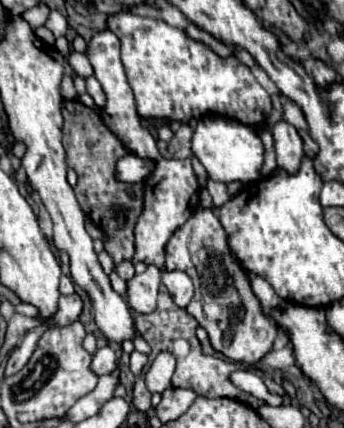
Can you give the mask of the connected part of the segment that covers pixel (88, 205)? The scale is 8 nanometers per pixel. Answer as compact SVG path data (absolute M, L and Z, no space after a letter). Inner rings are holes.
M63 100L61 104L63 112L63 146L67 152L67 166L73 168L79 176L75 190L75 196L79 200L79 206L95 226L101 226L105 234L105 252L113 258L115 266L119 266L123 260L133 260L135 254L135 224L137 218L143 212L143 184L125 184L115 178L115 164L119 158L127 156L129 150L125 144L105 126L99 112L95 108L89 108L77 100ZM113 202L121 202L123 206L129 206L127 214L127 226L125 234L117 234L117 222L109 218L109 206Z

